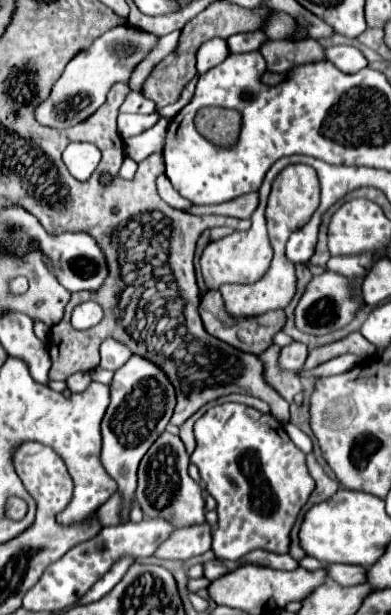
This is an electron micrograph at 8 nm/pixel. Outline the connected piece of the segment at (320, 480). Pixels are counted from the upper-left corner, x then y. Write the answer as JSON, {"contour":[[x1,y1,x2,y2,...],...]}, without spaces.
{"contour":[[308,455,308,469,310,469,312,479,316,481,316,489,314,489,314,493,310,495,308,505,306,505,302,511,308,511,312,505,318,505,320,501,326,501,328,497,332,497,332,495,338,491,338,481,336,481,336,479,330,479,330,477,324,473,324,469,318,465,318,461,314,459,314,455]]}

